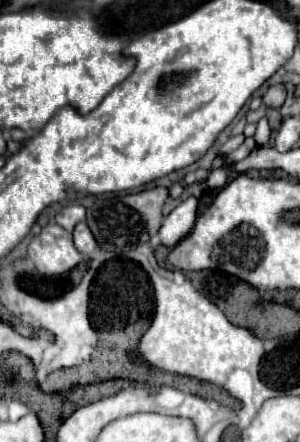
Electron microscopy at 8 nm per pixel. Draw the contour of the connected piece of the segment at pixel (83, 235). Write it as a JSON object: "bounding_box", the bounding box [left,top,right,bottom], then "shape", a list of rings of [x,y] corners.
{"bounding_box":[73,221,97,255],"shape":[[[85,221],[77,223],[77,227],[75,227],[75,231],[73,231],[73,239],[75,239],[75,247],[77,247],[81,253],[85,253],[85,255],[93,253],[93,249],[97,247],[95,237],[93,237],[93,233],[91,233],[91,229],[89,229],[89,225],[87,225]]]}

